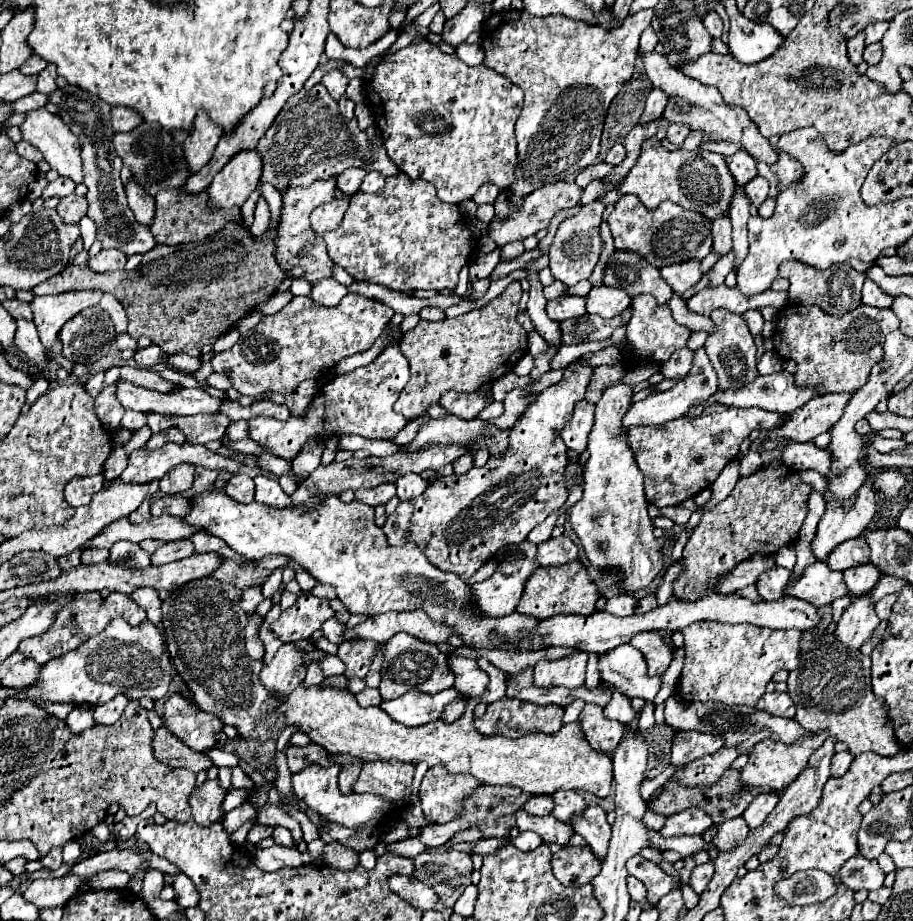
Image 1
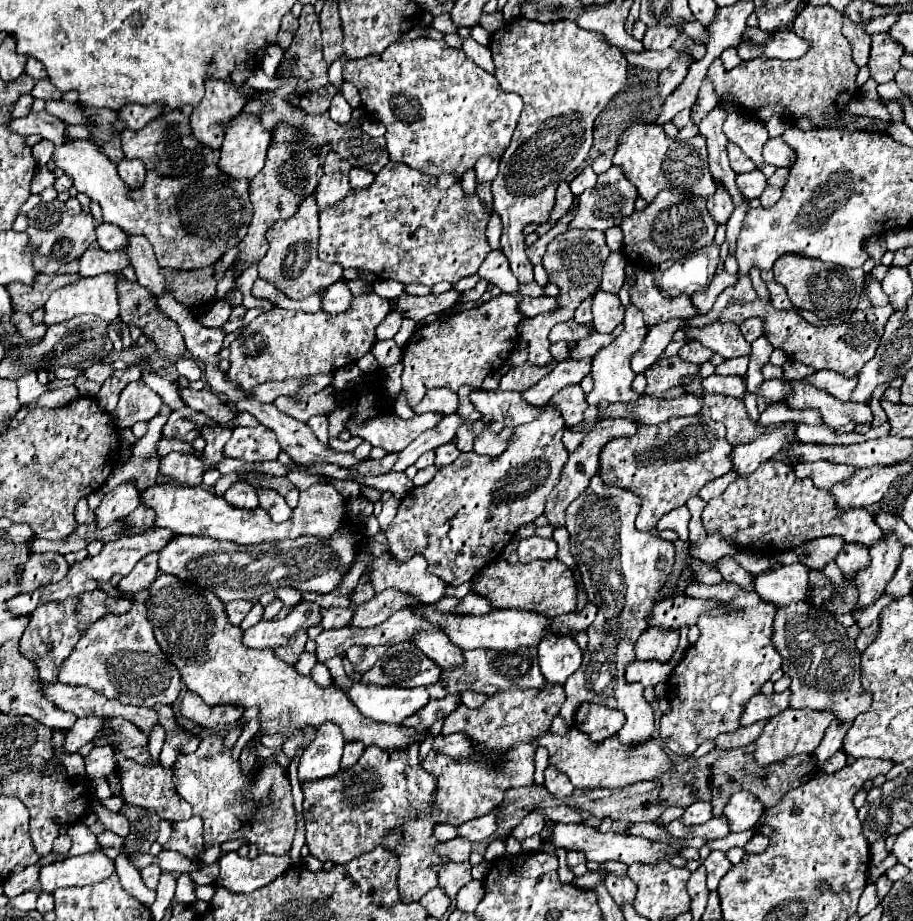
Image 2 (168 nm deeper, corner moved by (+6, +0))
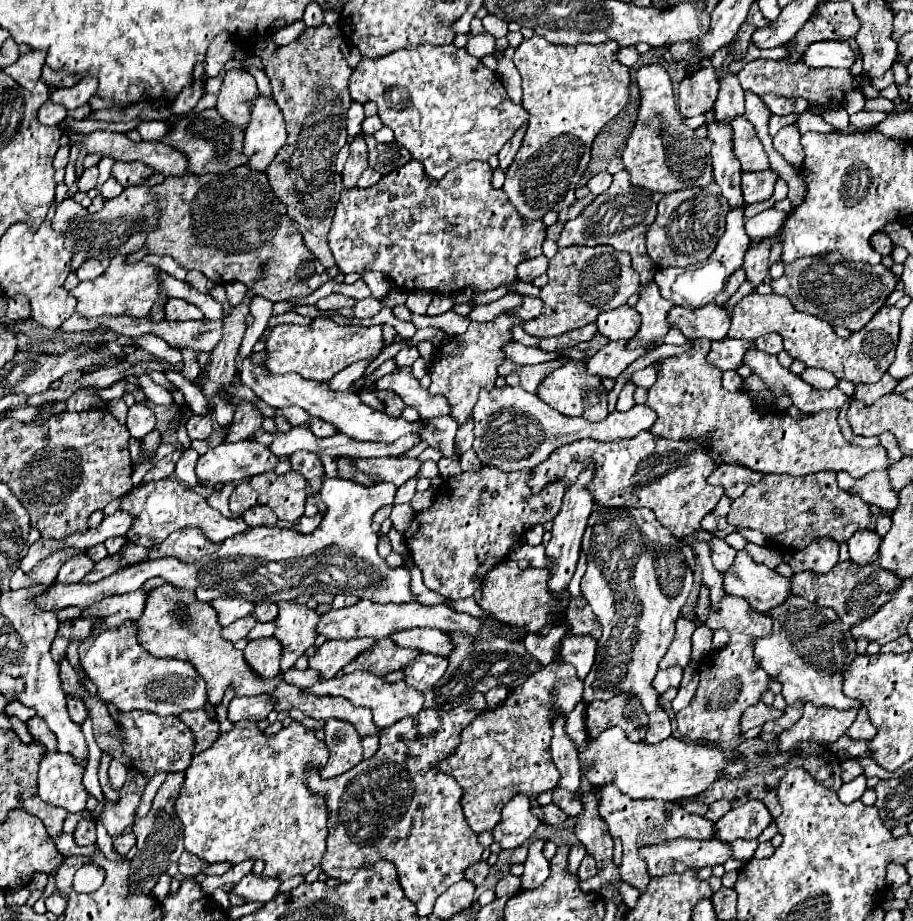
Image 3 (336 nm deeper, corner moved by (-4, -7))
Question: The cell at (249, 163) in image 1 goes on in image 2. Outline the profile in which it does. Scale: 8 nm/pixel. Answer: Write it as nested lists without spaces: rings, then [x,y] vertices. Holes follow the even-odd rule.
[[[239,112],[225,130],[219,168],[231,178],[253,178],[265,162],[271,134],[255,114]]]

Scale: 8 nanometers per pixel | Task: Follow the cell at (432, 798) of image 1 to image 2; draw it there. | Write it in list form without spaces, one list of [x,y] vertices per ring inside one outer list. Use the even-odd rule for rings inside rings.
[[[545,680],[543,690],[505,690],[489,696],[487,702],[475,710],[459,706],[451,716],[447,716],[441,734],[463,732],[475,744],[475,754],[470,759],[457,762],[431,750],[421,760],[423,770],[437,776],[435,806],[441,810],[441,822],[461,826],[463,822],[481,818],[503,802],[507,788],[535,784],[534,756],[537,747],[533,742],[541,734],[549,732],[551,720],[559,714],[563,700],[565,688],[553,686]],[[497,760],[504,761],[503,768],[493,767]]]

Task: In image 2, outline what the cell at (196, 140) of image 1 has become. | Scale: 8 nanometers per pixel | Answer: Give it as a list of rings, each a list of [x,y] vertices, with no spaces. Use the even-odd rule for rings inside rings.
[[[209,78],[205,82],[205,96],[191,114],[195,138],[209,148],[219,148],[231,116],[235,116],[245,104],[247,98],[237,92],[237,86],[233,82]]]

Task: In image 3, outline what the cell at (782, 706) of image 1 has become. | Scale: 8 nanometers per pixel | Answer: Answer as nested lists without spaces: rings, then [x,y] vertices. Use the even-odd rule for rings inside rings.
[[[757,703],[753,707],[749,707],[743,717],[741,717],[741,733],[747,733],[749,729],[755,729],[755,727],[761,727],[763,723],[767,721],[775,721],[783,715],[783,711],[775,709],[775,707],[769,707],[765,703]]]

